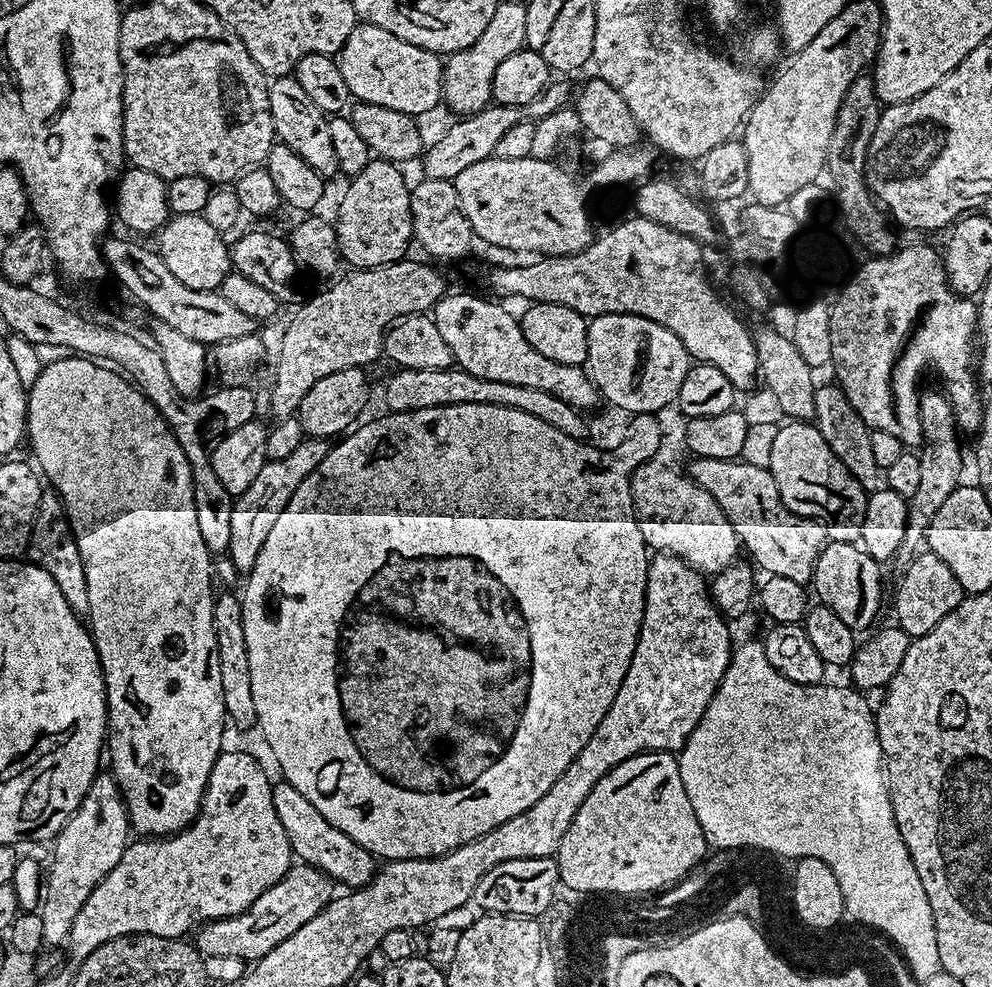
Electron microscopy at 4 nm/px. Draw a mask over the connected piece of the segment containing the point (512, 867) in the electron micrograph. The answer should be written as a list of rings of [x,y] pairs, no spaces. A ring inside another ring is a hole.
[[[553,857],[518,858],[502,862],[494,866],[494,870],[486,870],[486,874],[482,874],[482,882],[478,882],[476,887],[474,904],[484,914],[539,918],[553,900],[557,899],[556,888],[560,887],[560,871]]]

